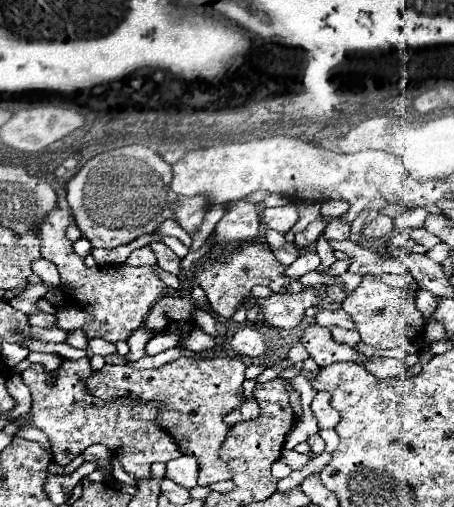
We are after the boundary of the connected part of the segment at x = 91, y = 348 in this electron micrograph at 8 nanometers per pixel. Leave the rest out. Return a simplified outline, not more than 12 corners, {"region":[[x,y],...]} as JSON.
{"region":[[90,340],[86,354],[92,358],[116,354],[116,346],[106,340]]}

